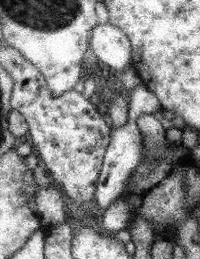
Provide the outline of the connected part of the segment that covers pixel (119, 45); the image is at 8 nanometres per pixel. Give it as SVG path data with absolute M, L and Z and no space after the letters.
M111 22L100 24L94 29L92 38L92 53L110 68L126 72L132 65L132 45L123 29Z

